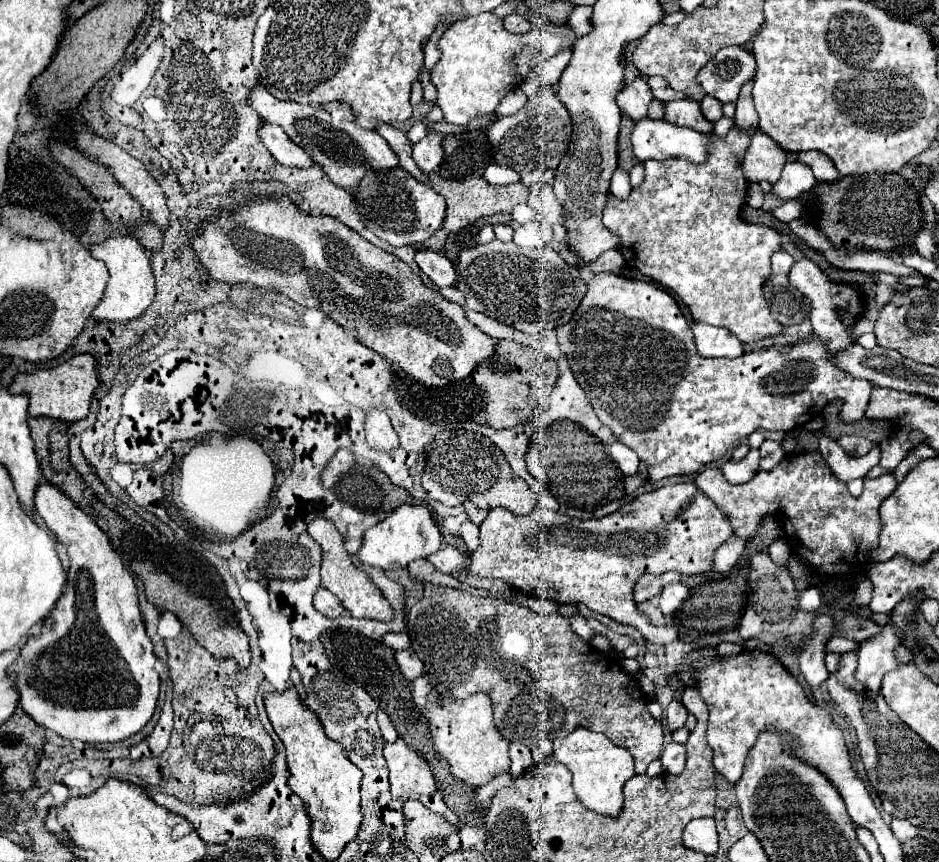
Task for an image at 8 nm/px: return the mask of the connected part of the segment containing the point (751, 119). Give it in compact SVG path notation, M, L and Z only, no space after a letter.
M753 78L751 80L747 80L747 84L741 88L741 92L739 92L739 100L737 100L737 126L743 130L749 130L749 128L753 128L753 126L757 126L757 122L759 122L759 116L757 116L757 112L755 112L755 108L753 108L753 98L751 98L751 88L753 88Z

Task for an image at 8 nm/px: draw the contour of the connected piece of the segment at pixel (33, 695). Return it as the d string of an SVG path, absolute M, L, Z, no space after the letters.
M43 482L35 494L35 510L45 520L45 526L55 532L57 540L67 548L71 566L67 572L67 590L43 622L41 634L37 638L29 638L23 644L19 658L9 666L9 672L13 670L19 674L17 688L21 706L37 724L67 740L89 744L125 740L137 734L151 720L161 684L155 670L157 656L153 652L153 642L145 632L133 576L99 526L81 512L79 506L63 496L61 490Z

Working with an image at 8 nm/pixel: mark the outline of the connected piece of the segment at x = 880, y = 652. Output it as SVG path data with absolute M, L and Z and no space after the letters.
M885 626L883 632L871 640L861 642L861 648L857 650L859 666L857 666L857 680L865 684L871 692L877 692L881 686L881 678L885 672L899 666L895 658L895 646L899 646L901 640L895 636L893 626Z

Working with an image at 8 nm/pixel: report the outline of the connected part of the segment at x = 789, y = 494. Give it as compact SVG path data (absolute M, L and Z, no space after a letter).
M807 452L807 454L791 454L785 456L773 470L769 472L757 472L755 478L743 486L731 486L719 468L707 468L697 478L695 484L701 492L705 492L731 520L731 526L737 534L743 538L751 538L757 530L757 524L765 514L781 512L785 520L787 540L791 540L793 554L801 556L803 560L811 562L819 572L828 576L851 578L851 570L861 572L863 566L869 562L869 550L875 548L879 538L879 504L891 496L891 492L897 486L897 480L893 474L883 474L875 480L865 480L865 490L859 498L851 498L847 486L839 482L831 468L827 468L827 462L819 452Z

